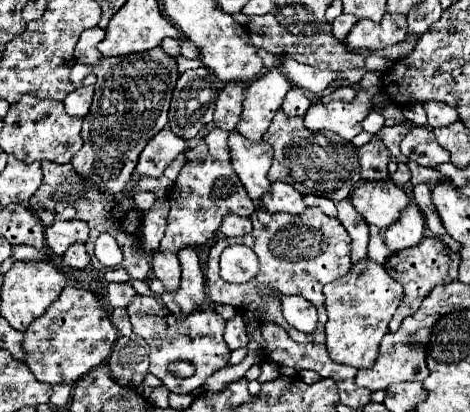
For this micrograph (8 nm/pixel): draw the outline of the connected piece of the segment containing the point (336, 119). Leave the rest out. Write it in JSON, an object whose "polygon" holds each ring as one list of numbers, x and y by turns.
{"polygon":[[367,71,360,82,360,89,352,103,332,101,328,105,314,103,306,117,304,125,310,131,334,131,346,141,362,131,362,121,372,109,372,97,381,90,382,74,378,71]]}

